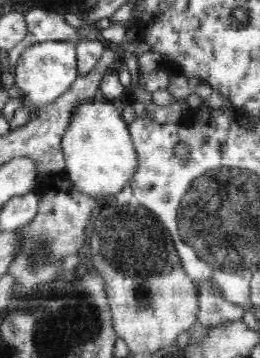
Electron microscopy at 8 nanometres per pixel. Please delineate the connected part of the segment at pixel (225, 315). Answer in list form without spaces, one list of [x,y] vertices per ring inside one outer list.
[[[199,284],[198,322],[203,327],[223,327],[242,322],[244,311],[242,306],[227,302],[217,288]]]

